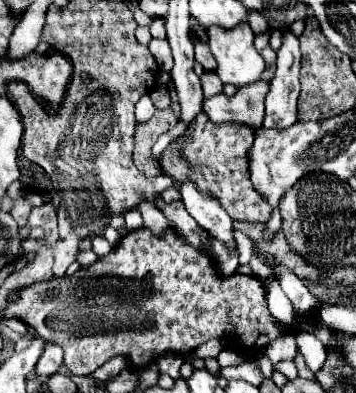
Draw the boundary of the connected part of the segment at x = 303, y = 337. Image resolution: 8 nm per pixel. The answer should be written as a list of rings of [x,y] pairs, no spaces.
[[[298,332],[296,344],[298,344],[298,352],[306,360],[306,366],[312,372],[318,372],[318,368],[326,362],[326,348],[324,348],[324,344],[310,332]]]

